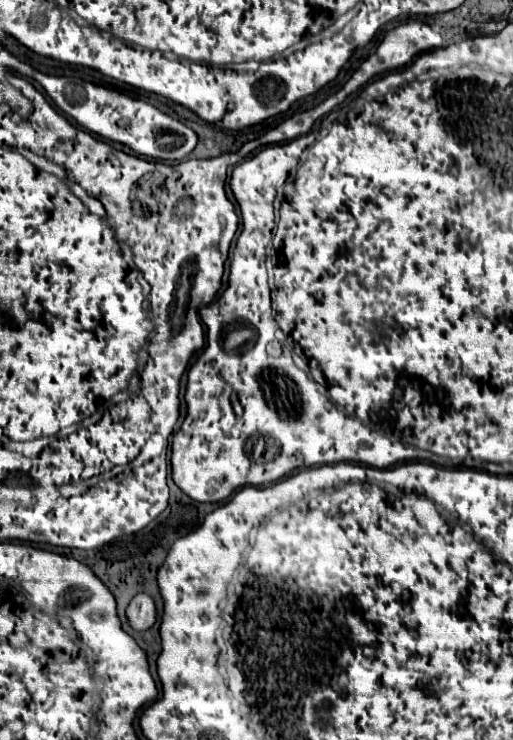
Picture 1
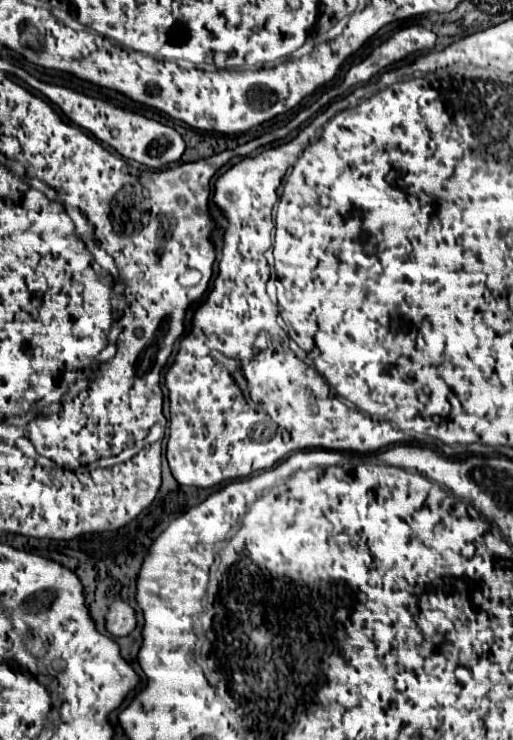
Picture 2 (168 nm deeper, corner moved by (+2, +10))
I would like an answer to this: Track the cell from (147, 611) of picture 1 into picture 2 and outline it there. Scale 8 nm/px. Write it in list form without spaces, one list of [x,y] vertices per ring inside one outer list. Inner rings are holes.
[[[114,601],[106,615],[106,625],[114,637],[128,635],[136,627],[136,611],[126,601]]]

